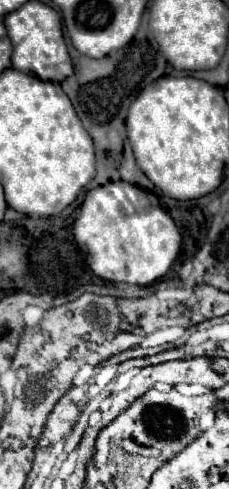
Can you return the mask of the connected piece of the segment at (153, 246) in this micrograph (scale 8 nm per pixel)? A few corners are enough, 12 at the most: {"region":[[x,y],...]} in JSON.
{"region":[[91,189],[73,223],[91,271],[151,285],[182,235],[159,198]]}

